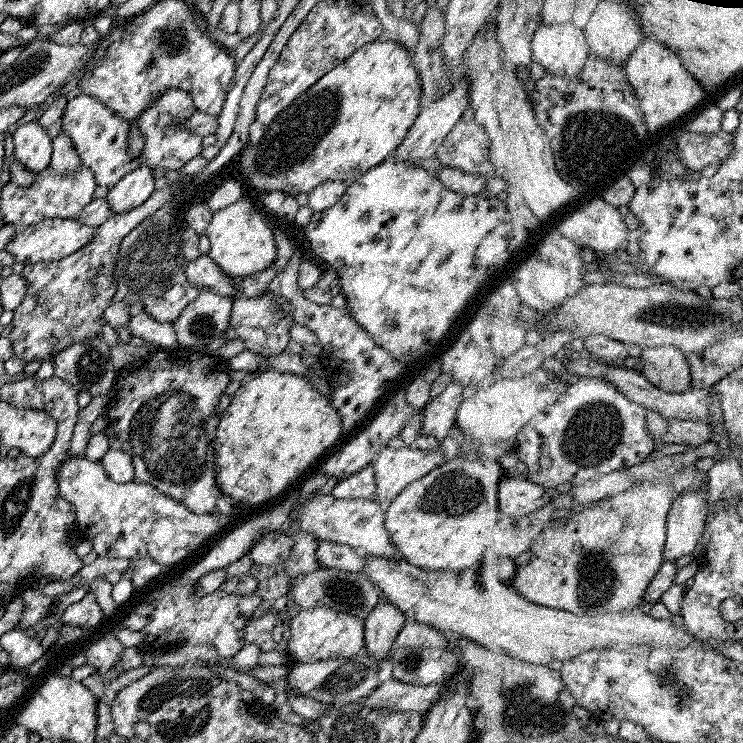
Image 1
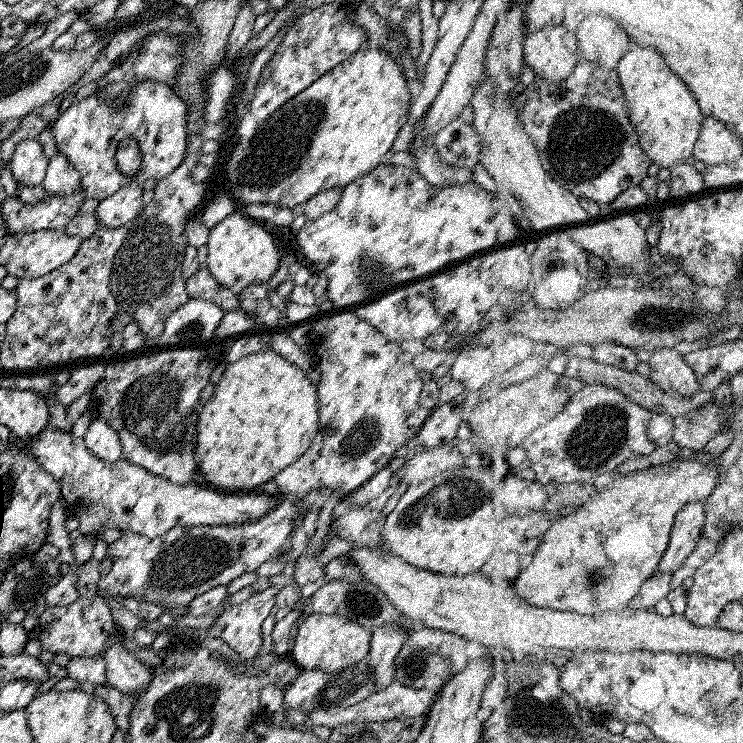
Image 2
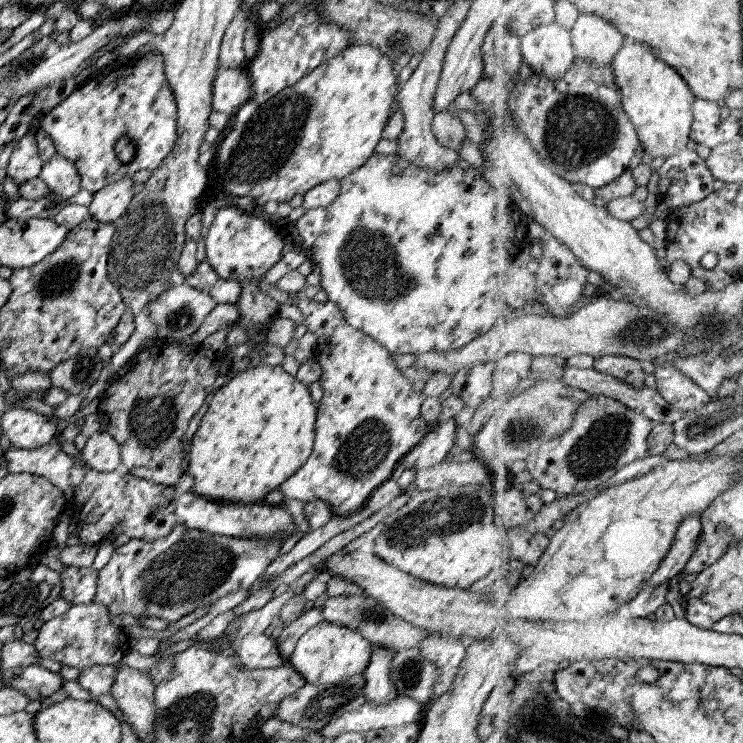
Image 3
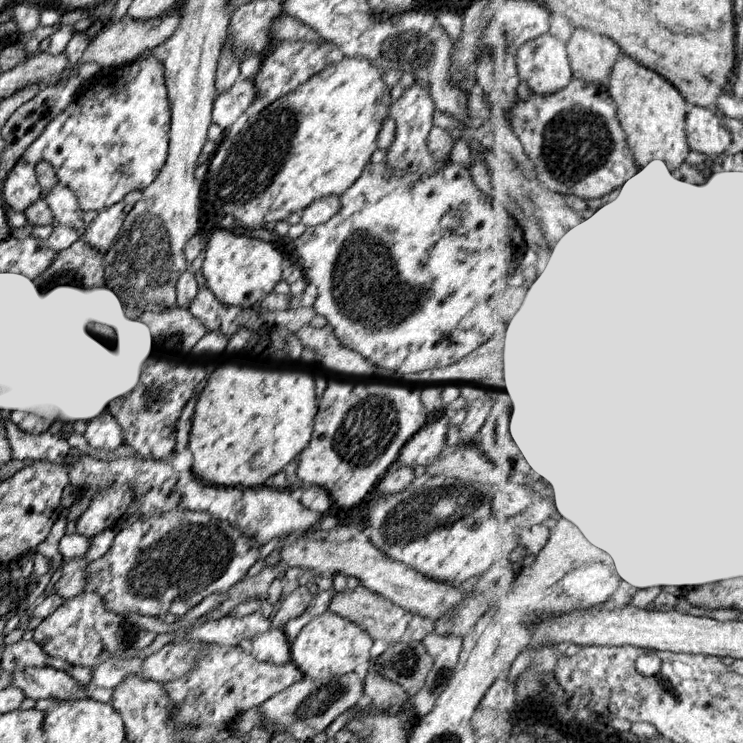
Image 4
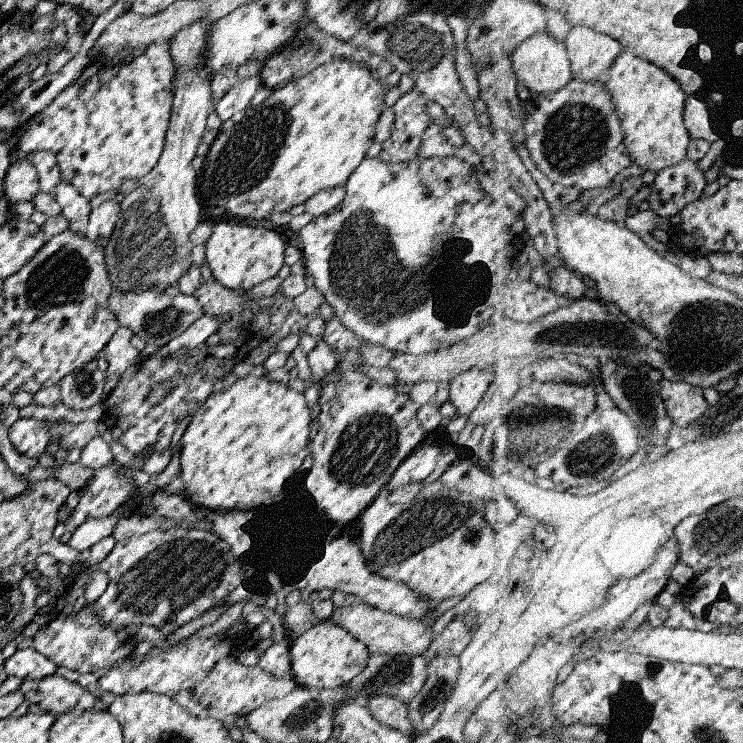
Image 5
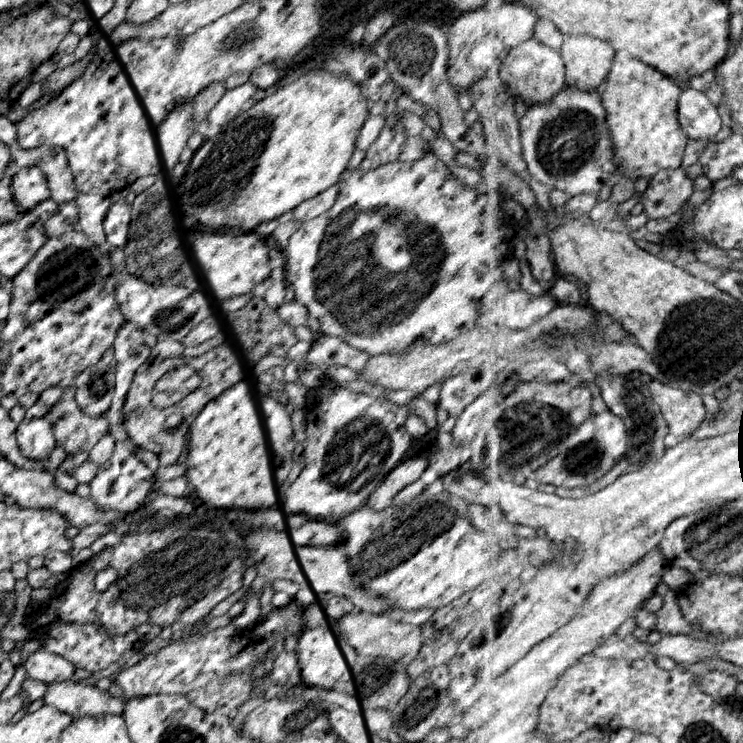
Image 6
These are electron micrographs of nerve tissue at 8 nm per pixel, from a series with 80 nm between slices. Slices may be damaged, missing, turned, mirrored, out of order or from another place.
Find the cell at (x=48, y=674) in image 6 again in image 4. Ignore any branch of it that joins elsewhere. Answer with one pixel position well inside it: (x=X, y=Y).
(x=24, y=654)

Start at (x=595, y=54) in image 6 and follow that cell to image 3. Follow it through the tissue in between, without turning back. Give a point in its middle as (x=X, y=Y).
(x=597, y=42)

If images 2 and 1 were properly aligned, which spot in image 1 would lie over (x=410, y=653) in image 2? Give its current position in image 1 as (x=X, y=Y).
(x=402, y=650)

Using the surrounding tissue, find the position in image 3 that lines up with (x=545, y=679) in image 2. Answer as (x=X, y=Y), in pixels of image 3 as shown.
(x=546, y=684)

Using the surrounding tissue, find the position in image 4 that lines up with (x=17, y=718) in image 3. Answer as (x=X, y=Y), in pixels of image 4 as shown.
(x=18, y=714)

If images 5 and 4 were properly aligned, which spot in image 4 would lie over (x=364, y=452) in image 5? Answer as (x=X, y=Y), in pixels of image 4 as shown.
(x=367, y=434)

